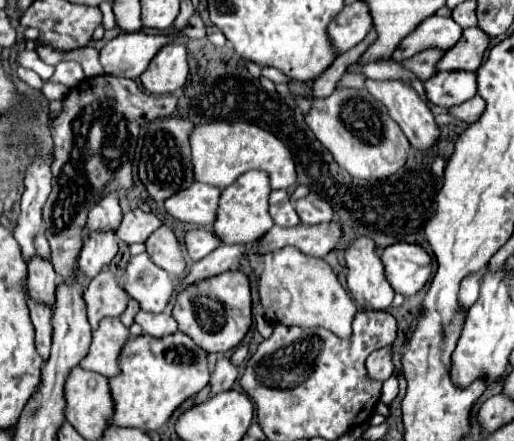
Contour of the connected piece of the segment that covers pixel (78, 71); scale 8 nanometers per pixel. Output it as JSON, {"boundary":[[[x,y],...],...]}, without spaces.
{"boundary":[[[63,60],[55,66],[55,76],[51,80],[69,84],[70,88],[77,87],[82,82],[82,67],[76,62]]]}

